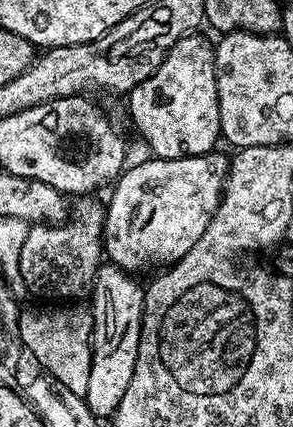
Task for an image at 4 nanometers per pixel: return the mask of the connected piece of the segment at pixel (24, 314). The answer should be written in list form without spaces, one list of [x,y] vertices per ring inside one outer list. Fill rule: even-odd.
[[[35,304],[32,310],[19,311],[21,340],[26,353],[31,354],[44,366],[47,374],[57,376],[69,392],[82,394],[89,388],[89,368],[91,367],[91,332],[95,320],[90,309],[83,304]]]

